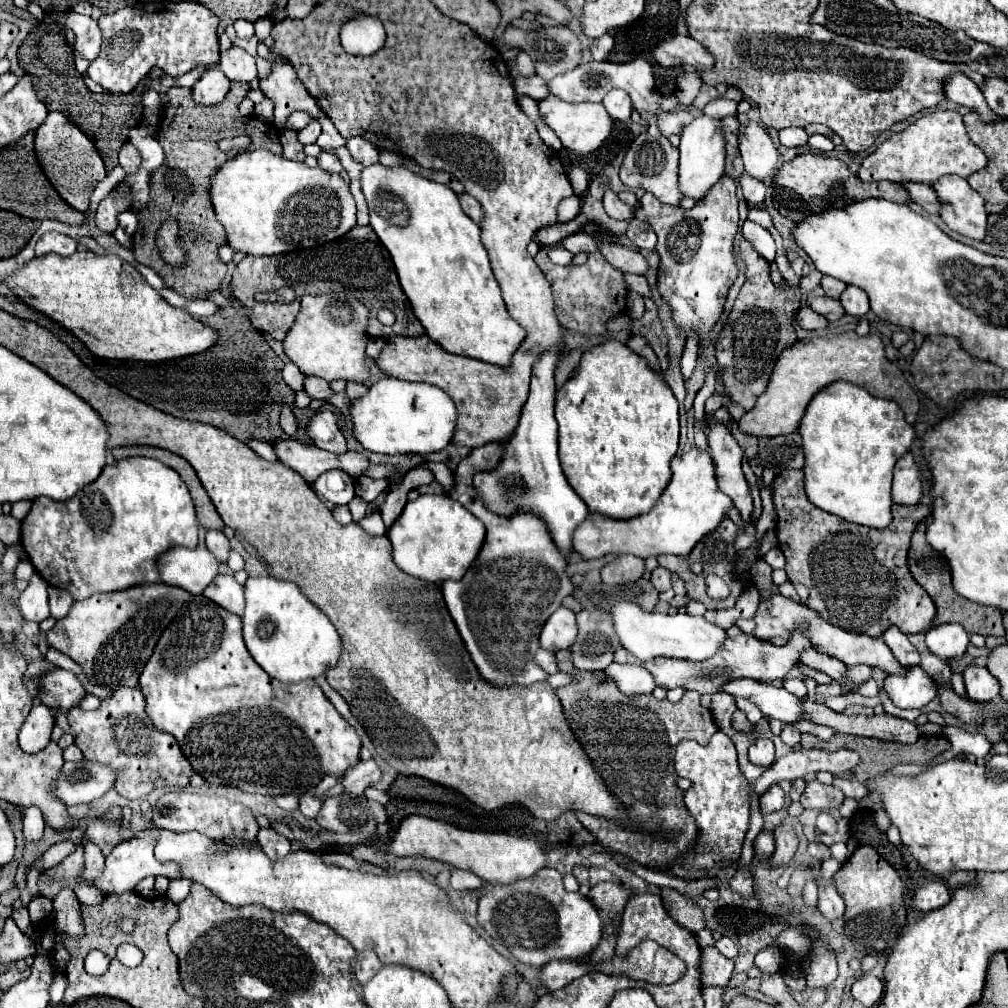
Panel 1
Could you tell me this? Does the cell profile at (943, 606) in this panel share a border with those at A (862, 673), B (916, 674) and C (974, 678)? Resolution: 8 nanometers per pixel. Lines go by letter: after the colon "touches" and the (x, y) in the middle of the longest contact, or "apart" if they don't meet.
A: apart
B: apart
C: apart

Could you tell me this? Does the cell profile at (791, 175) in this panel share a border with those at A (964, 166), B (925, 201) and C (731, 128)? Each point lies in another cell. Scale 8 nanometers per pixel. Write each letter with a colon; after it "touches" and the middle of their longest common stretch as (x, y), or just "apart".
A: touches (878, 181)
B: touches (906, 191)
C: apart

